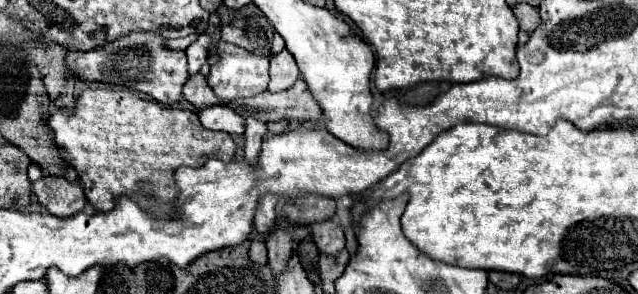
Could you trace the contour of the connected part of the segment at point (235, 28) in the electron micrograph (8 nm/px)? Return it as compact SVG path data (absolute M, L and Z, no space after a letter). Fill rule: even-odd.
M249 17L223 25L221 39L233 45L241 45L243 49L255 55L269 55L273 31L271 31L271 23L265 17Z

